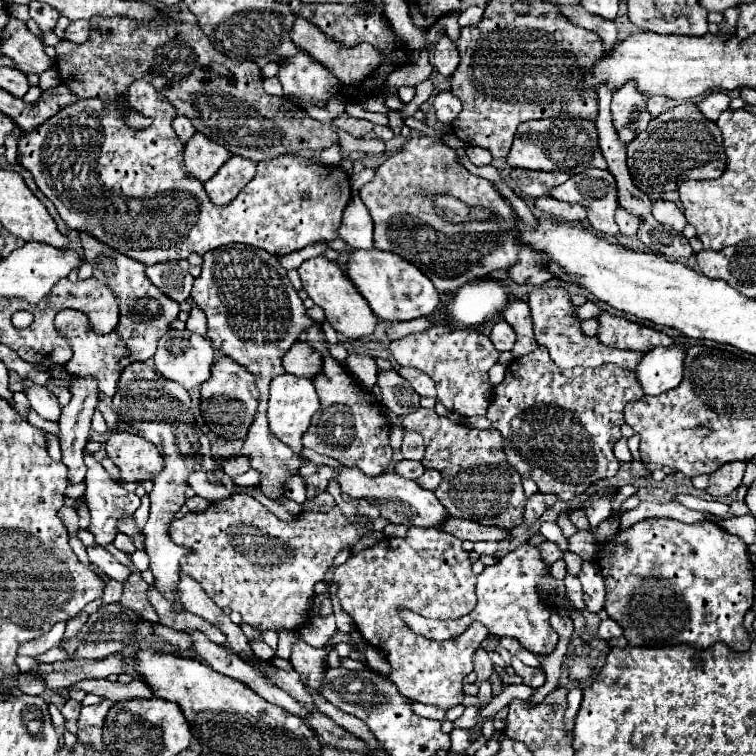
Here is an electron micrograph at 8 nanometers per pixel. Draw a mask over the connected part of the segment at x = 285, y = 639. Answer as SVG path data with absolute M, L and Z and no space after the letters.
M282 629L282 633L278 633L278 637L280 637L280 641L278 641L278 651L276 651L276 655L282 657L282 659L288 659L288 657L290 657L290 651L292 651L292 643L294 643L300 635L298 635L298 631L290 633L290 631Z

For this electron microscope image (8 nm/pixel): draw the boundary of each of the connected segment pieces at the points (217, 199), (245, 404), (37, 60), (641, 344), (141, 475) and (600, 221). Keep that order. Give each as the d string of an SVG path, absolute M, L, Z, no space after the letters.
M230 157L222 169L204 183L204 189L214 201L214 205L228 205L228 201L234 201L234 197L246 187L248 181L256 175L256 163L242 159L242 157Z
M220 357L212 365L210 379L200 385L200 413L210 431L224 439L244 439L252 425L256 407L258 391L254 377L250 377L250 373L242 365L236 365L230 357Z
M10 17L6 29L4 29L4 41L2 41L2 53L14 61L14 65L30 75L30 73L44 73L52 67L52 59L44 53L42 41L30 33L24 21Z
M606 311L596 315L596 319L598 319L596 337L600 343L604 343L608 347L646 353L654 347L660 347L660 345L668 347L674 343L662 331L656 331L646 325L638 325L638 323L624 319L624 317L618 317L618 315L610 315Z
M112 431L106 441L106 453L120 469L120 481L144 481L164 469L160 451L140 435Z
M586 169L574 177L570 177L566 183L554 187L550 191L550 197L558 199L558 201L568 201L568 203L580 203L586 213L588 213L588 221L592 225L592 229L600 235L618 235L618 225L614 221L614 211L618 207L618 195L616 195L616 181L612 177L610 171L602 171L602 169Z

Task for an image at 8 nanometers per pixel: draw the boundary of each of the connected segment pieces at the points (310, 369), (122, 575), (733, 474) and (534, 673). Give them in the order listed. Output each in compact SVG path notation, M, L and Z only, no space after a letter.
M302 341L292 345L292 349L284 355L282 363L284 363L286 373L292 373L296 377L312 379L314 375L322 373L322 355Z
M88 547L86 551L88 551L90 561L96 567L100 567L108 577L112 577L112 579L116 579L120 583L124 583L130 577L128 567L124 567L122 563L118 563L108 549L104 549L104 547Z
M734 461L734 463L726 463L720 469L716 469L710 475L710 483L706 493L712 497L726 497L730 495L740 483L742 483L742 475L744 475L746 463L742 461Z
M512 657L512 669L516 671L516 675L520 675L520 677L522 677L524 685L528 685L528 687L532 687L532 689L536 689L536 687L544 685L544 681L546 681L546 675L544 675L544 671L542 671L542 669L526 667L524 663L520 663L520 661L518 661L518 659L514 659L514 657Z

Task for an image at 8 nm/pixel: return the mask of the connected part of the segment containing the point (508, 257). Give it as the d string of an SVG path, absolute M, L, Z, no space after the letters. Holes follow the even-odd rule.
M412 137L406 141L406 145L394 153L384 165L378 167L372 181L368 181L360 189L360 199L368 207L370 217L374 221L374 247L382 251L392 251L404 257L406 261L414 263L432 283L438 291L456 291L458 287L484 279L488 273L496 269L510 269L516 263L518 251L522 245L518 243L518 231L514 229L516 217L514 209L506 199L500 197L500 193L494 189L494 185L482 177L476 177L468 173L458 163L458 155L446 147L444 143L432 139L432 137ZM434 193L450 193L472 207L488 207L494 213L498 213L498 219L494 221L470 221L470 223L448 223L446 219L438 217L434 211Z

